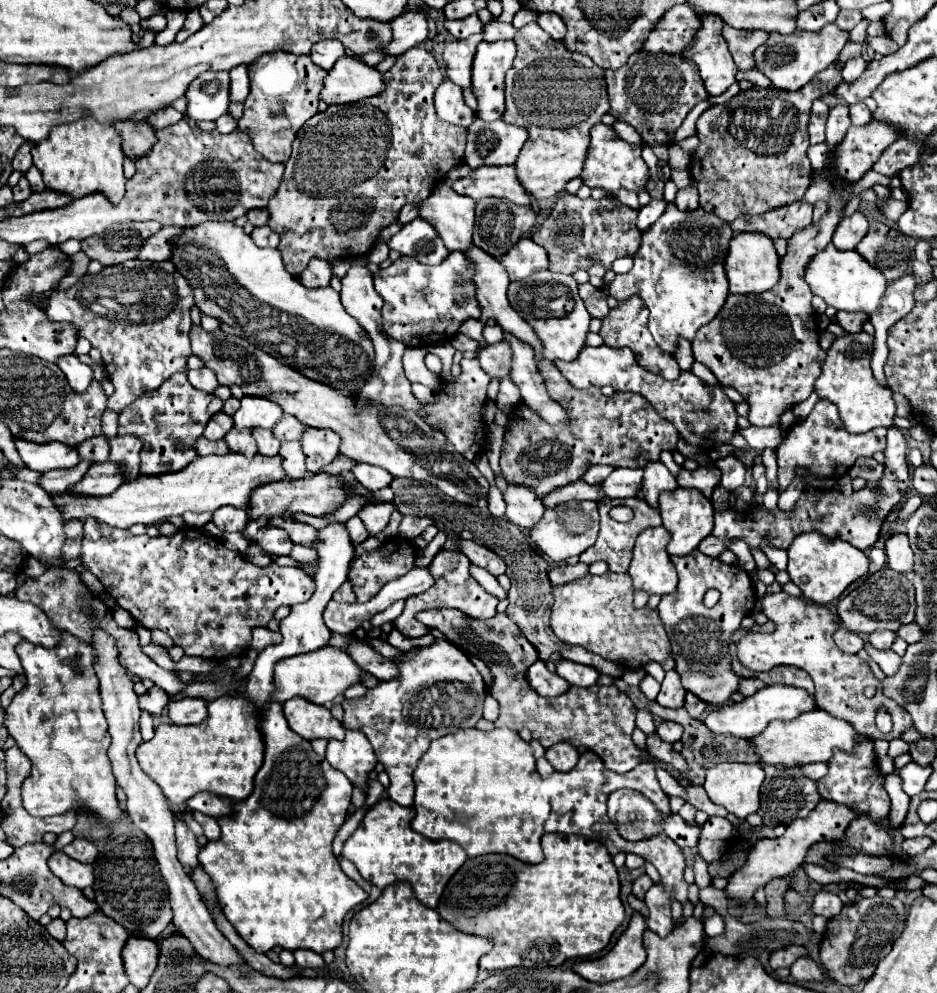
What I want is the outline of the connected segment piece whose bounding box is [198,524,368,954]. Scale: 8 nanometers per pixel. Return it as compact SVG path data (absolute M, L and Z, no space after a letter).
M330 524L322 530L318 530L320 546L316 548L320 562L316 566L306 566L300 564L308 574L314 576L316 580L316 590L310 596L310 600L302 604L294 604L290 610L290 616L286 616L280 622L280 632L284 636L282 644L268 646L264 652L258 654L256 664L252 672L246 676L244 686L238 690L238 694L252 706L256 706L258 712L258 722L260 722L260 732L264 740L264 764L258 770L254 778L254 792L242 800L234 802L234 814L224 816L218 820L222 828L222 836L214 842L208 842L204 848L200 848L198 860L202 868L212 876L212 882L216 886L216 894L220 898L220 906L224 916L228 916L228 922L236 928L236 932L256 950L256 952L268 952L276 944L280 944L284 950L298 950L298 948L308 948L318 954L326 950L336 950L342 944L342 924L344 916L358 904L362 904L368 894L344 874L340 868L336 856L332 854L332 840L338 832L338 828L346 820L346 810L350 806L352 798L352 784L350 780L342 774L336 772L326 758L320 758L308 740L302 736L296 736L288 728L288 722L284 720L282 714L282 702L272 700L272 694L276 690L274 684L274 666L290 658L294 654L304 654L318 650L328 644L330 630L326 628L322 620L322 612L332 598L334 590L346 582L348 576L348 564L354 556L354 546L348 538L348 532L344 524Z

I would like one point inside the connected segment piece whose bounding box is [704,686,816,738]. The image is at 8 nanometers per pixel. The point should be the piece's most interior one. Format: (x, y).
(748, 718)

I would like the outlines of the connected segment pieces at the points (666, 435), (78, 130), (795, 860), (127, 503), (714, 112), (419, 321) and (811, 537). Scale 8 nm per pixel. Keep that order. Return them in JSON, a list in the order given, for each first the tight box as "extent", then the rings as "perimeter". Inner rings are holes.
[{"extent":[500,360,676,496],"perimeter":[[[544,360],[538,370],[546,380],[550,396],[568,410],[570,426],[548,426],[522,404],[508,418],[500,456],[500,468],[508,484],[524,484],[524,488],[532,488],[532,492],[544,496],[558,486],[582,478],[590,464],[644,468],[650,460],[658,460],[662,450],[676,450],[676,428],[640,394],[616,392],[608,398],[600,388],[572,388],[550,360]],[[562,386],[566,386],[566,396],[558,396],[558,388]]]},{"extent":[32,116,126,202],"perimeter":[[[84,116],[78,122],[58,126],[46,140],[32,148],[32,158],[34,166],[42,172],[44,184],[52,190],[72,194],[72,198],[102,192],[110,198],[110,202],[120,202],[126,192],[126,178],[122,170],[124,152],[114,122],[100,124],[92,116]]]},{"extent":[726,800,856,902],"perimeter":[[[820,800],[816,810],[810,812],[808,818],[800,818],[794,820],[788,828],[786,834],[780,838],[764,838],[756,844],[756,848],[750,850],[746,864],[736,870],[730,878],[728,878],[728,886],[726,886],[726,894],[730,898],[744,898],[744,902],[750,902],[754,892],[764,888],[770,880],[774,878],[782,878],[782,876],[790,876],[796,868],[800,868],[806,850],[820,840],[840,840],[844,836],[846,826],[856,818],[856,812],[852,812],[852,808],[844,808],[844,804],[832,804],[832,800]]]},{"extent":[54,452,286,528],"perimeter":[[[228,452],[224,456],[206,456],[196,458],[180,472],[166,472],[160,476],[140,476],[134,482],[124,482],[116,492],[102,498],[88,498],[70,492],[54,494],[56,506],[62,510],[64,520],[70,518],[88,518],[94,516],[110,526],[130,528],[136,522],[152,524],[158,520],[166,520],[170,516],[182,516],[184,512],[212,512],[220,506],[236,506],[248,510],[248,496],[252,496],[252,488],[260,488],[260,484],[270,484],[276,480],[284,480],[286,472],[282,468],[282,456],[264,456],[256,454],[252,458],[240,456],[240,452]],[[72,504],[90,504],[84,510]]]},{"extent":[690,62,842,224],"perimeter":[[[834,62],[800,92],[752,86],[740,90],[730,102],[702,112],[696,124],[700,146],[690,164],[690,174],[700,192],[700,206],[730,224],[742,214],[762,214],[800,200],[810,186],[812,172],[806,158],[810,108],[816,98],[832,92],[842,82],[840,72],[842,64]]]},{"extent":[374,252,482,346],"perimeter":[[[450,252],[438,266],[426,266],[408,256],[400,256],[386,270],[378,270],[374,274],[374,286],[384,298],[384,332],[406,346],[428,346],[452,340],[462,322],[482,316],[476,286],[472,284],[474,272],[464,252]]]},{"extent":[788,532,868,604],"perimeter":[[[820,532],[798,534],[788,548],[788,574],[792,582],[802,590],[804,598],[816,604],[830,604],[836,600],[848,584],[868,572],[868,556],[842,540],[830,540]]]}]

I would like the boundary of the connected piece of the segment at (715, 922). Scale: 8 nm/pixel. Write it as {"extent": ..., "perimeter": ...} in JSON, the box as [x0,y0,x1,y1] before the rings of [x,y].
{"extent":[704,914,724,936],"perimeter":[[[712,914],[712,916],[708,916],[706,920],[704,920],[704,932],[706,932],[706,936],[716,936],[716,934],[720,934],[720,932],[724,932],[724,920],[722,920],[722,916],[720,914]]]}

